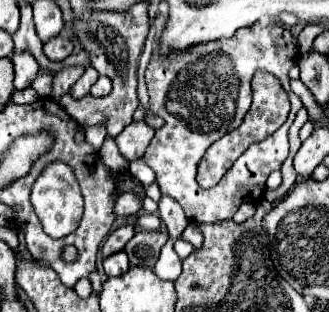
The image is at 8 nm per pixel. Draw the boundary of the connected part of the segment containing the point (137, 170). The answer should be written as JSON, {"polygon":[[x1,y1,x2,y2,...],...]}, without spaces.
{"polygon":[[137,158,137,160,129,162,129,172,143,184,151,184,155,180,155,172,149,166,145,166,143,158]]}

